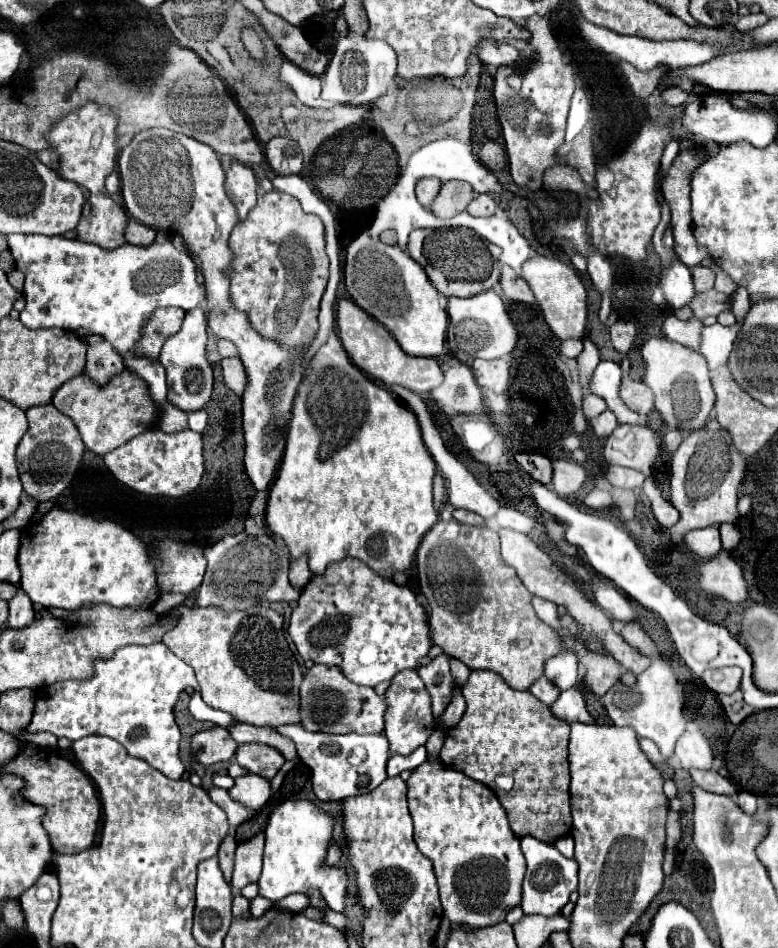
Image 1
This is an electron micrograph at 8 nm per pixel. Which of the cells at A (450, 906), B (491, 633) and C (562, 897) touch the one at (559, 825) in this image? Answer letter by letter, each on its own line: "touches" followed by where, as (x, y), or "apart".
A: touches (490, 789)
B: touches (502, 679)
C: touches (537, 838)

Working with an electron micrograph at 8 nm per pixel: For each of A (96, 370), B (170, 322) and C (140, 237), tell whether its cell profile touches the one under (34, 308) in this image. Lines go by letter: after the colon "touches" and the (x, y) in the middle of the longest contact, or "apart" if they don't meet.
A: touches (116, 351)
B: touches (145, 327)
C: touches (140, 245)

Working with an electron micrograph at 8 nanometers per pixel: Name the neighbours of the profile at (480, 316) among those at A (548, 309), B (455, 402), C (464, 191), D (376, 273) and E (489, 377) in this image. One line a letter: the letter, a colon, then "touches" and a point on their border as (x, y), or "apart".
A: apart
B: touches (463, 362)
C: apart
D: touches (446, 331)
E: touches (481, 359)

